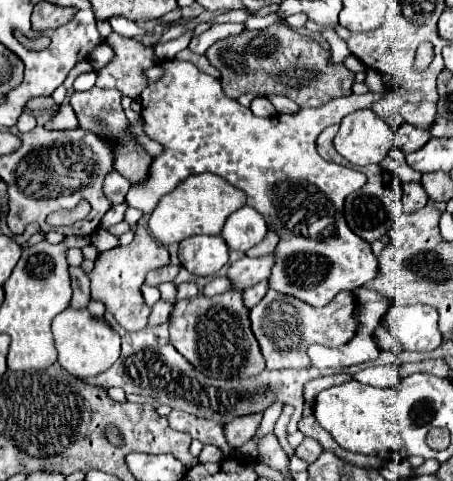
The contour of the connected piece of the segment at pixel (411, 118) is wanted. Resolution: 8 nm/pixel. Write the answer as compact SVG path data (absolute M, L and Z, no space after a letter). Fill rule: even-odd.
M404 103L400 113L406 123L430 129L436 119L436 103Z

